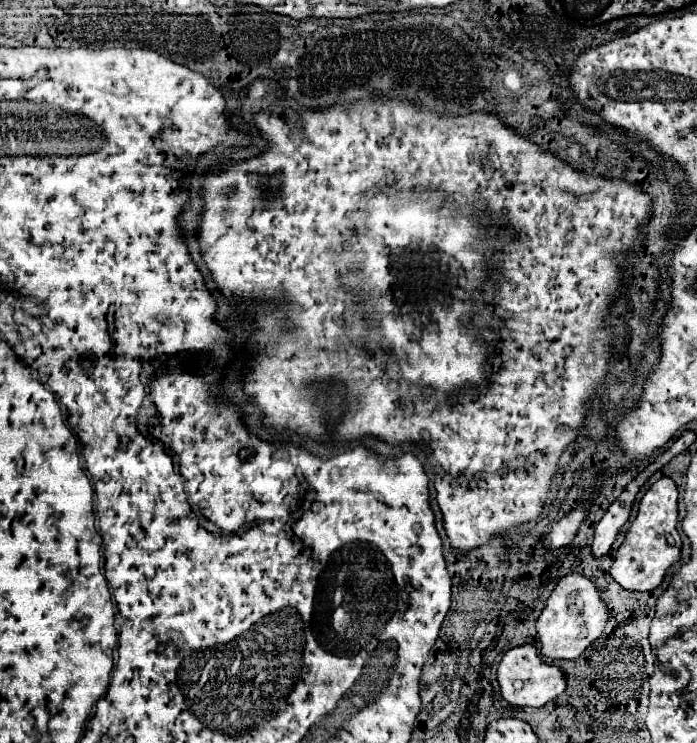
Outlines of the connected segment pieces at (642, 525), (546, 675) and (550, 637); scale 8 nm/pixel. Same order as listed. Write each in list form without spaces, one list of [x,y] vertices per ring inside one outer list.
[[[663,477],[649,487],[639,503],[639,513],[631,523],[625,541],[613,557],[611,577],[629,591],[653,591],[661,585],[669,567],[681,561],[681,535],[677,531],[679,491],[673,479]]]
[[[519,645],[509,649],[497,669],[497,681],[501,685],[501,697],[513,707],[543,707],[557,699],[565,691],[565,673],[557,665],[541,661],[535,645]]]
[[[569,573],[559,579],[537,619],[541,653],[549,659],[577,659],[605,631],[607,623],[609,609],[601,599],[597,585],[579,573]]]

